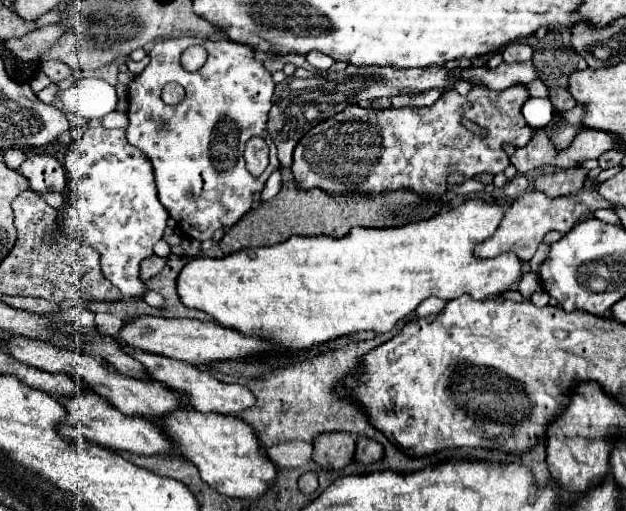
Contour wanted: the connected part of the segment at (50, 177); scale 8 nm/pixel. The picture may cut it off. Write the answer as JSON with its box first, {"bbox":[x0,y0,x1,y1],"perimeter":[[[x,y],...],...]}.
{"bbox":[19,154,65,194],"perimeter":[[[39,154],[39,156],[29,156],[19,172],[27,178],[29,188],[37,194],[43,192],[63,192],[65,190],[65,170],[59,164],[57,158],[47,156],[47,154]]]}

